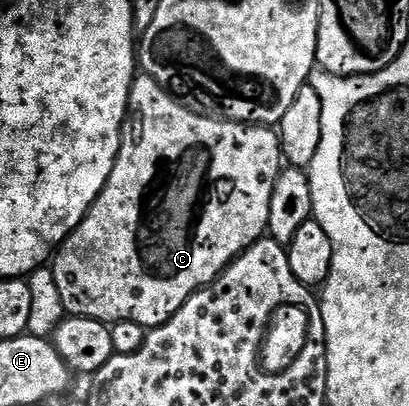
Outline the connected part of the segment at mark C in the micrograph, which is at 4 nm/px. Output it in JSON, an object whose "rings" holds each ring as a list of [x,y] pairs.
{"rings":[[[136,76],[132,80],[128,115],[124,118],[124,133],[120,136],[120,150],[118,159],[114,163],[114,171],[110,171],[110,179],[106,179],[106,187],[102,187],[98,199],[92,204],[80,226],[73,233],[68,234],[64,244],[57,248],[50,265],[54,283],[58,287],[58,295],[62,295],[65,314],[102,321],[109,327],[115,325],[117,321],[133,321],[147,330],[156,329],[162,323],[169,321],[180,310],[182,303],[190,299],[190,295],[194,295],[211,281],[218,279],[235,257],[246,252],[255,241],[259,241],[267,234],[270,195],[274,195],[274,183],[278,179],[281,168],[280,135],[275,128],[266,125],[242,125],[239,121],[226,121],[203,113],[195,113],[194,110],[187,109],[182,102],[177,101],[153,77]]]}

